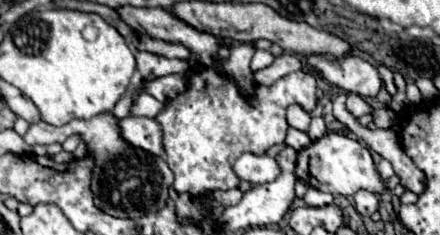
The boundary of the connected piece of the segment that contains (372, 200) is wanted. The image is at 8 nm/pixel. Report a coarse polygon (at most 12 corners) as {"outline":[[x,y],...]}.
{"outline":[[358,190],[352,204],[358,214],[372,216],[378,210],[378,196]]}

